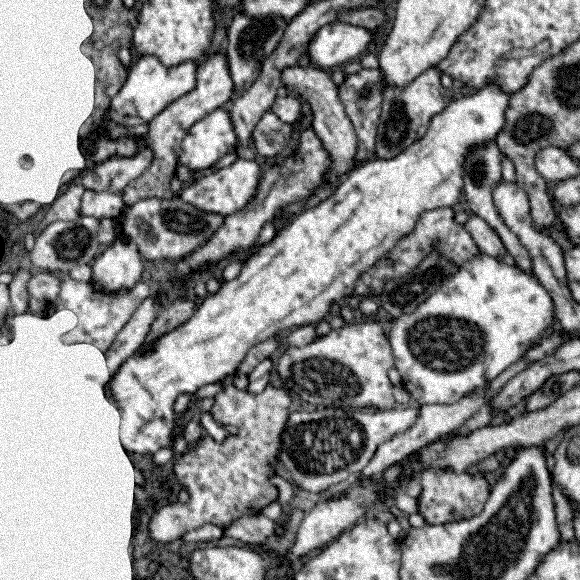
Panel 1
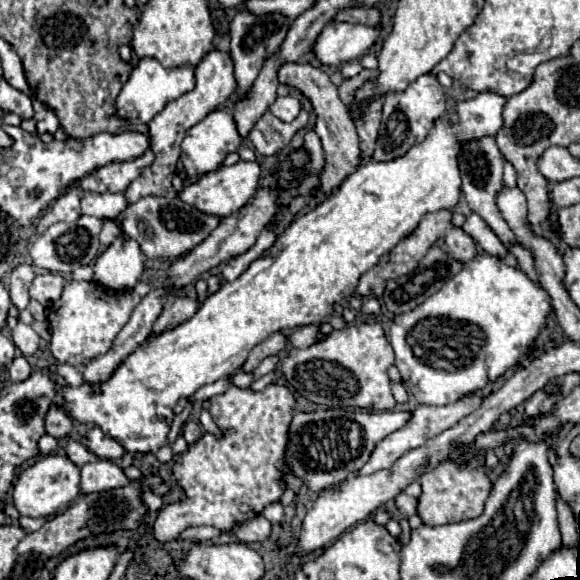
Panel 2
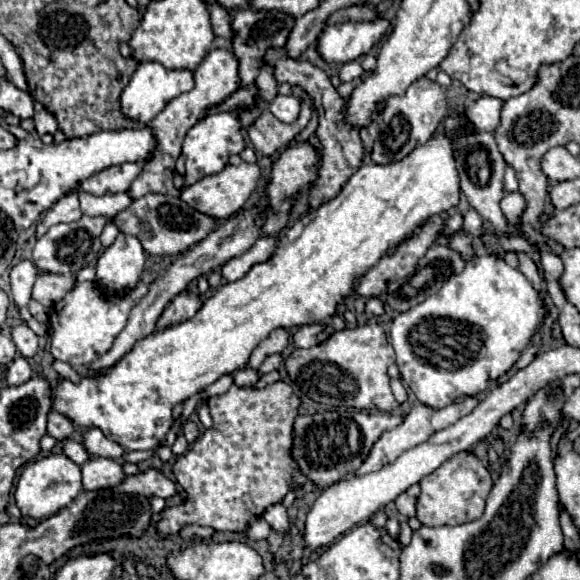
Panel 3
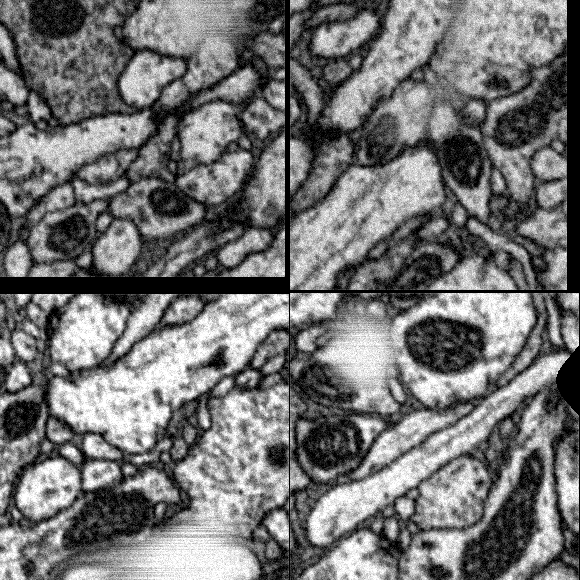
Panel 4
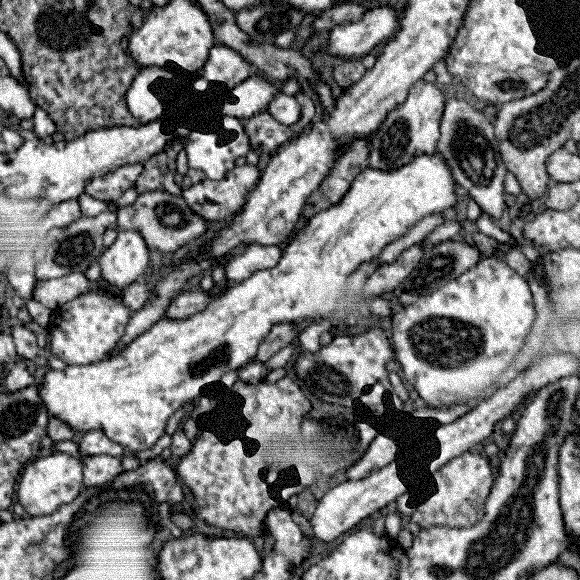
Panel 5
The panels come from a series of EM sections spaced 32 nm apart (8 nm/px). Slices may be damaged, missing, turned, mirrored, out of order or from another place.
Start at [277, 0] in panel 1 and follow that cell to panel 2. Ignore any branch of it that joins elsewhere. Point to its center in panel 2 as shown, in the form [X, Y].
[293, 1]

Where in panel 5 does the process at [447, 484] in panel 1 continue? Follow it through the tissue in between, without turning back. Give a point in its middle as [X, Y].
[455, 496]

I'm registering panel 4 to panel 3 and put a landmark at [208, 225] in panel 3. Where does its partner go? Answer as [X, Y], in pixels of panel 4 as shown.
[202, 211]

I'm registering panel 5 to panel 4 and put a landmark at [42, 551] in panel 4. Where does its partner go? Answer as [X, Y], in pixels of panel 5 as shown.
[43, 548]

